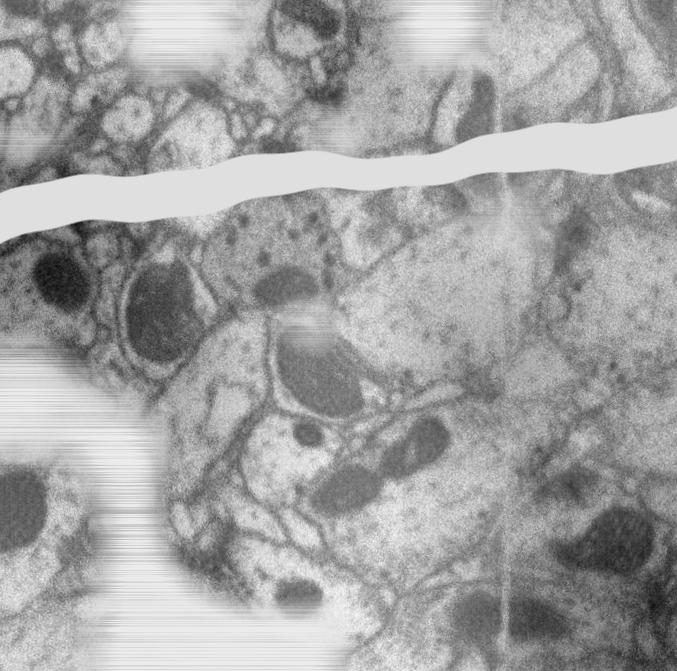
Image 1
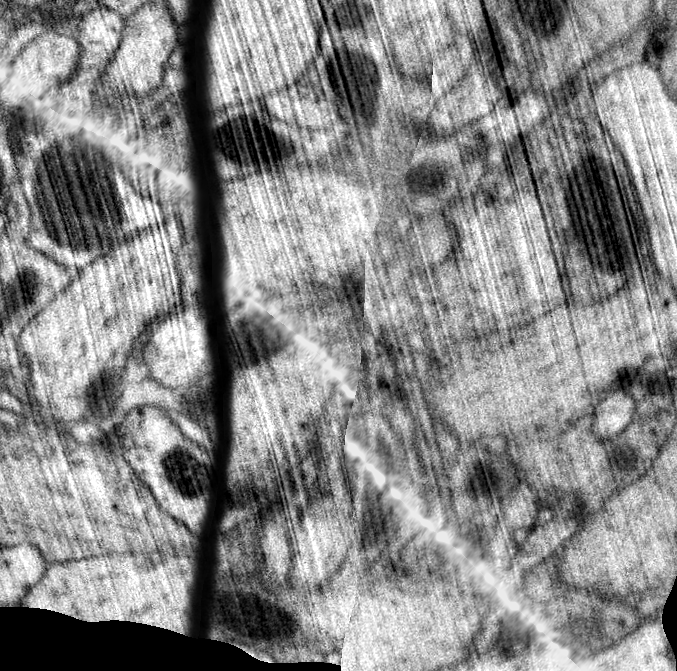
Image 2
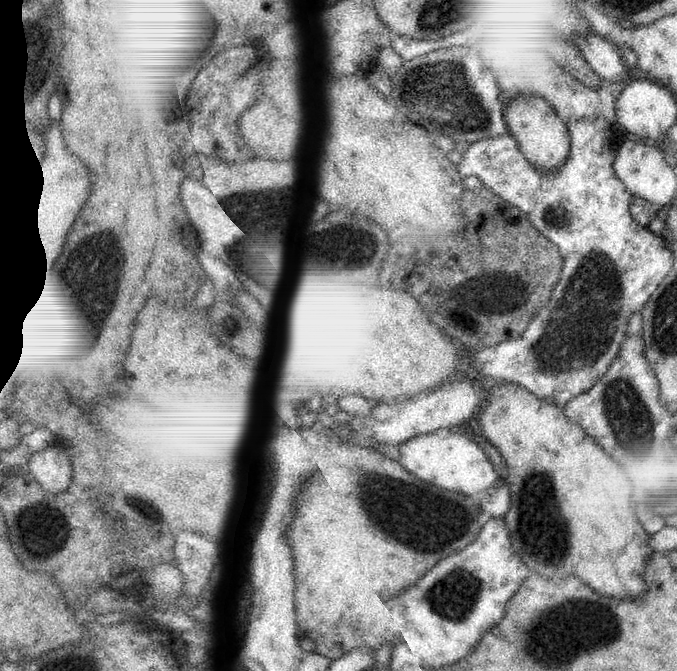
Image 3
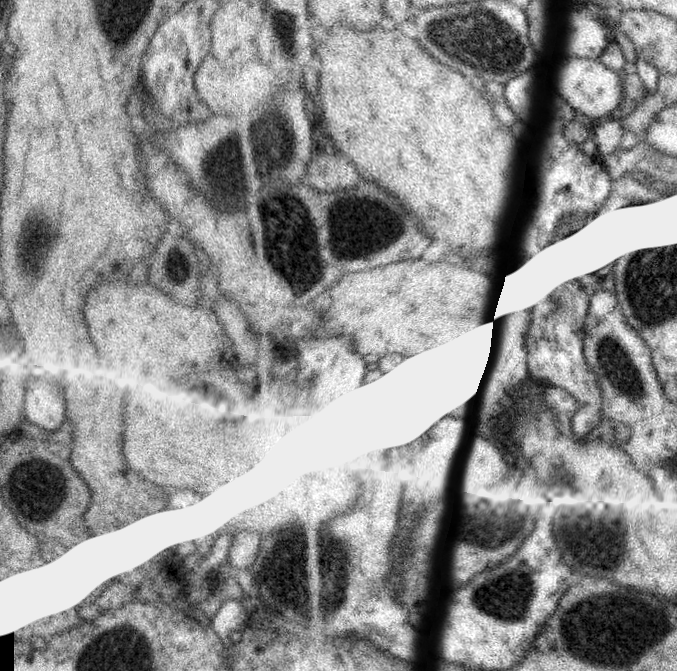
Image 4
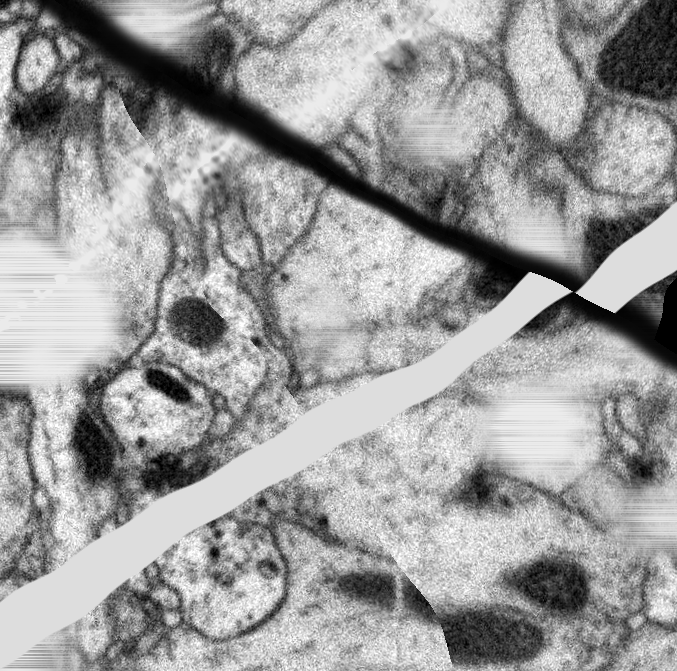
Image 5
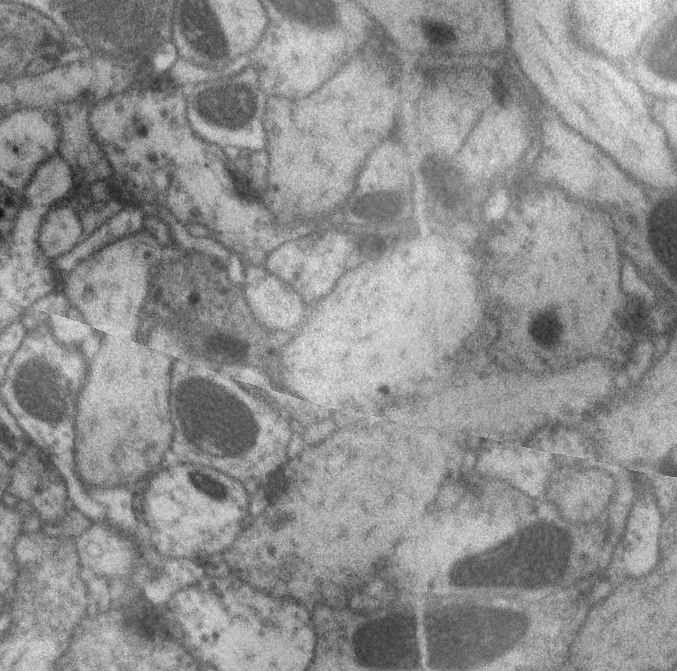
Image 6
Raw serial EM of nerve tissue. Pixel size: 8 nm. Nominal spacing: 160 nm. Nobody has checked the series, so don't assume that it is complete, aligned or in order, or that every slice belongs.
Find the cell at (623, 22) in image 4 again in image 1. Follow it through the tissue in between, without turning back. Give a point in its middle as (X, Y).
(31, 129)

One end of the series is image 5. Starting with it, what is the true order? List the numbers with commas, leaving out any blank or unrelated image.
5, 6, 1, 2, 3, 4

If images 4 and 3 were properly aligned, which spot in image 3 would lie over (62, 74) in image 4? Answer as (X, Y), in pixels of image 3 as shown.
(121, 128)

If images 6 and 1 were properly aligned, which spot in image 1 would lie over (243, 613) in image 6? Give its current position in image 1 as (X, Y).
(330, 572)

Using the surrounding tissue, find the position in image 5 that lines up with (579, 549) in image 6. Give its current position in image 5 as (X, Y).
(596, 573)

